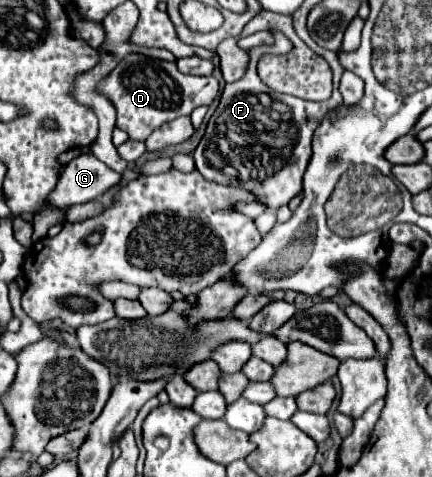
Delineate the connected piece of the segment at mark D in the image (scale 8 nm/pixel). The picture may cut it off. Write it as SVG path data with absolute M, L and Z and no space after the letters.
M129 54L107 80L101 82L99 90L113 100L117 108L117 128L125 130L131 140L145 140L163 122L189 116L199 106L209 106L219 94L219 80L213 76L187 76L177 70L175 62Z

